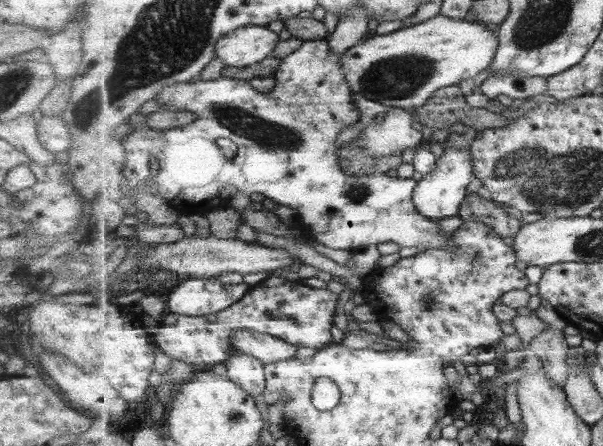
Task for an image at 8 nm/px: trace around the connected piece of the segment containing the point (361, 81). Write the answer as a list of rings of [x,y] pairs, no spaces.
[[[434,16],[389,34],[371,34],[342,56],[348,83],[358,94],[413,112],[440,88],[462,83],[490,67],[498,51],[499,38],[480,21]]]

